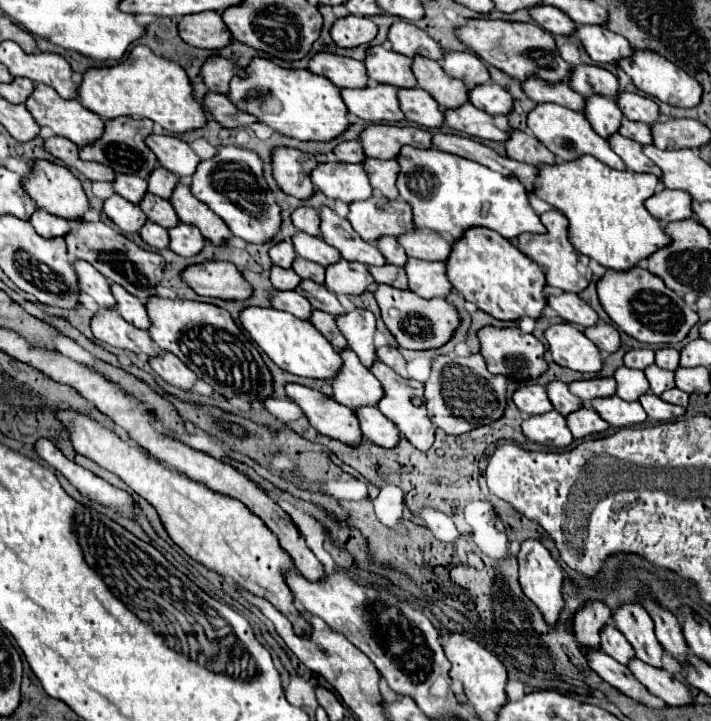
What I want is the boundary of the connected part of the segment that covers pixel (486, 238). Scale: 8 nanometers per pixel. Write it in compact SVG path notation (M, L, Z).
M471 227L469 231L465 231L465 235L451 245L451 253L449 253L449 259L445 261L445 267L447 267L447 279L463 295L463 299L475 303L481 311L493 315L495 319L517 321L523 315L537 319L541 315L541 309L545 307L543 271L539 269L537 263L525 257L509 239L497 235L495 231L489 231L485 227Z

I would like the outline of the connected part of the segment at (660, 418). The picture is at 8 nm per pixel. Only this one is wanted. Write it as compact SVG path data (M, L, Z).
M645 393L645 395L641 395L639 403L641 403L641 407L645 409L647 417L649 417L651 421L657 421L657 423L671 421L671 419L675 419L675 417L679 417L679 415L685 413L683 407L665 403L663 399L659 399L659 397L653 395L653 393Z

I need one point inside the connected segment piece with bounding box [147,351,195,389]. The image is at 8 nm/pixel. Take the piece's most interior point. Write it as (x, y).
(167, 365)

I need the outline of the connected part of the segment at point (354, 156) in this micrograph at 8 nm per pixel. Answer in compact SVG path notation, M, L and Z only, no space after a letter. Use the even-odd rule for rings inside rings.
M343 141L343 143L339 143L333 149L333 155L337 157L337 161L345 161L345 163L361 163L365 159L361 143L357 143L357 141Z

